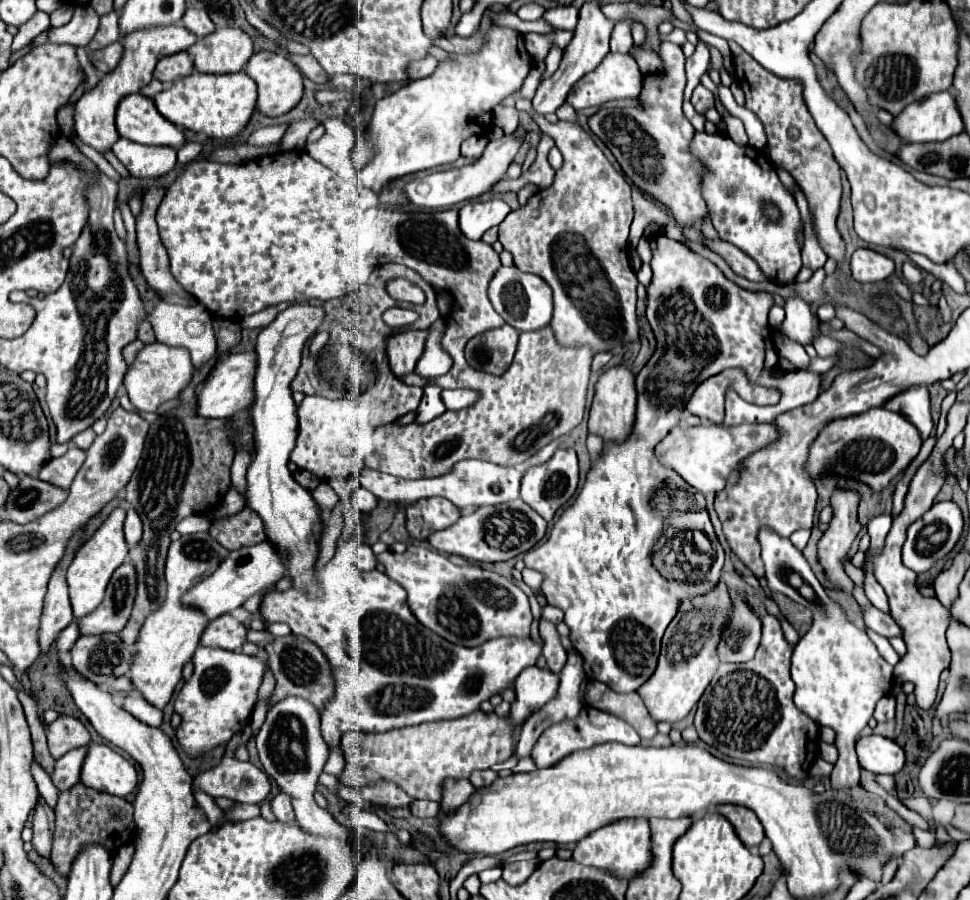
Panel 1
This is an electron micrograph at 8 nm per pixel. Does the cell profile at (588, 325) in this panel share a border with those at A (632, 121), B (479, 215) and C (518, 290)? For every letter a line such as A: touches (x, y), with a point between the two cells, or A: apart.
A: touches (627, 178)
B: touches (504, 219)
C: touches (545, 283)

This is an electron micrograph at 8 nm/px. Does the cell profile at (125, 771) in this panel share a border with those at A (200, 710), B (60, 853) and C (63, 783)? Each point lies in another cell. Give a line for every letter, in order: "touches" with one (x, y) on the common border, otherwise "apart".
A: apart
B: touches (101, 791)
C: touches (81, 764)

